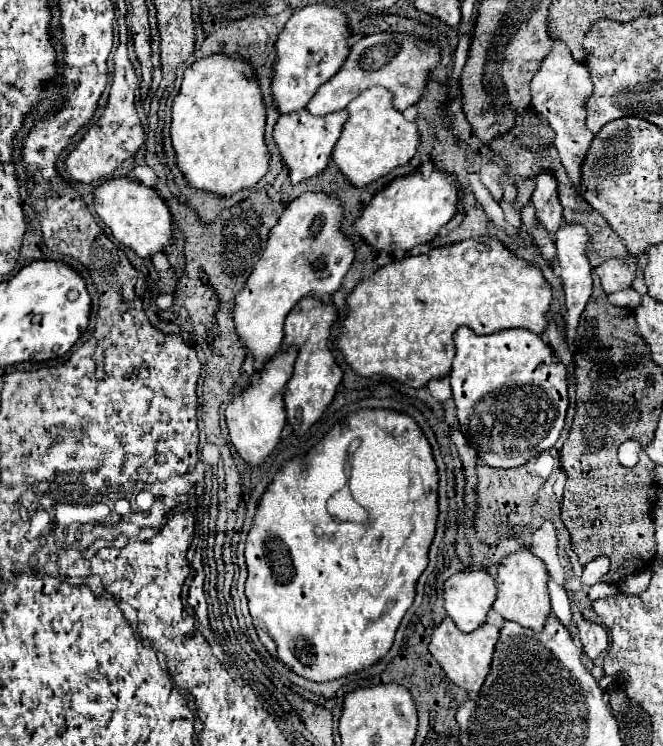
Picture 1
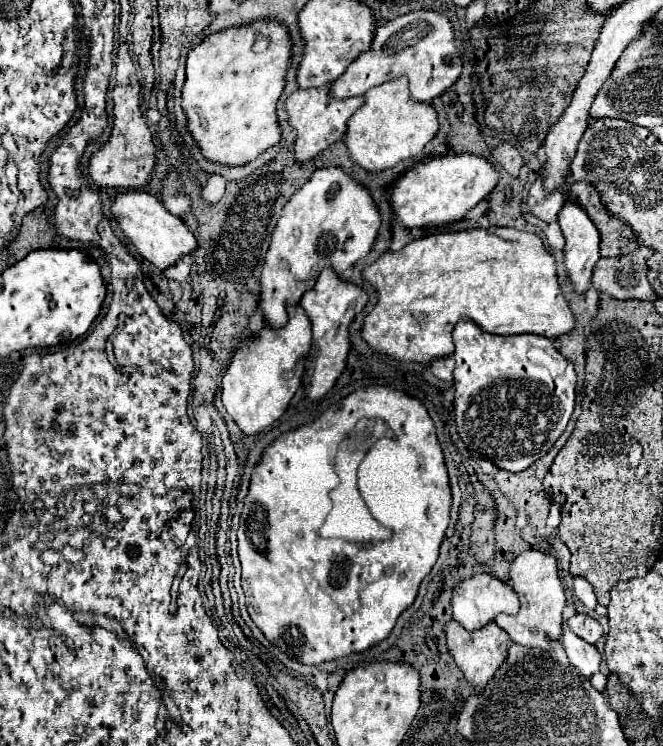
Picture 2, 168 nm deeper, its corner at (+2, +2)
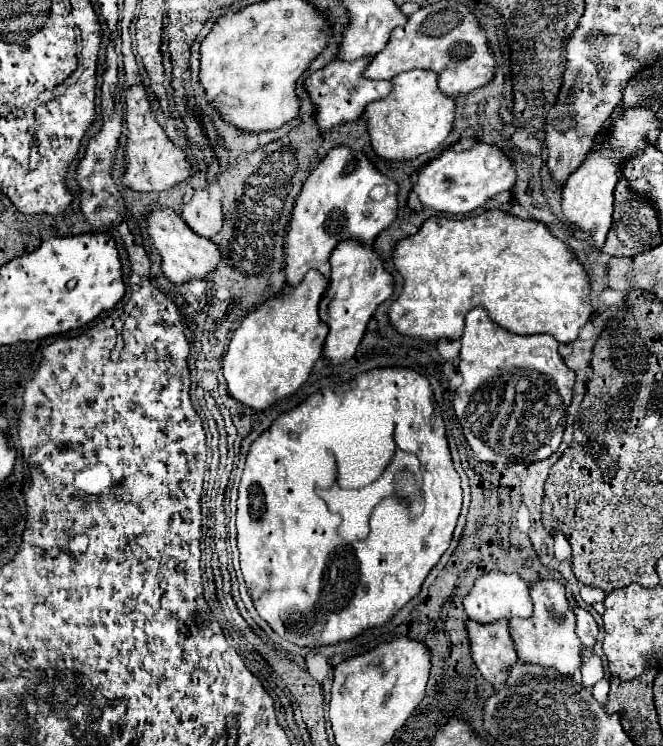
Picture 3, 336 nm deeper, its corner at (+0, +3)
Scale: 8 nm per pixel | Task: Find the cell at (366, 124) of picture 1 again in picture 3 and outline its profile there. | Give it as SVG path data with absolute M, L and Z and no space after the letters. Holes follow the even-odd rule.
M407 70L393 80L393 90L387 98L367 106L365 116L375 152L385 160L413 160L435 150L453 130L455 100L445 96L437 86L433 70Z

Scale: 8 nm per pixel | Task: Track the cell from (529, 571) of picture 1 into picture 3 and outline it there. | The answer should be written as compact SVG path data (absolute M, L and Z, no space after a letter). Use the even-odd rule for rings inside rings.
M541 580L533 584L533 616L527 620L513 618L509 628L519 660L525 664L537 664L543 668L553 668L561 676L573 678L581 668L581 640L575 634L575 614L569 608L565 586L557 580Z

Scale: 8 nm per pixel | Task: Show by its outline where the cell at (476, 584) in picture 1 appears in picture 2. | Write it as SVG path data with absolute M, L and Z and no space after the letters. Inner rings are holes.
M477 573L477 575L461 581L459 587L453 589L451 607L453 607L453 619L457 623L461 623L467 631L475 631L475 629L481 629L483 625L487 625L497 613L509 613L509 615L517 613L519 599L505 581L499 581L497 577L493 577L489 573Z

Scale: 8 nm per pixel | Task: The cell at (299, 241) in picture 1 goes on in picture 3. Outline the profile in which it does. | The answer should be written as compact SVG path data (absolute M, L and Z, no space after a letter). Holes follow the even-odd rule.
M341 144L327 156L331 158L323 158L305 180L291 212L291 228L285 238L285 276L291 286L299 284L311 268L329 274L329 256L341 240L355 238L371 244L397 218L399 184L381 174L365 152L353 152Z

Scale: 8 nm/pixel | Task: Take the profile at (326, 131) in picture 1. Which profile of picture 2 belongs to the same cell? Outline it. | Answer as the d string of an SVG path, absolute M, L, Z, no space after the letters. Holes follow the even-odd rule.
M329 85L319 87L319 89L299 89L285 101L289 125L297 133L295 161L299 163L313 161L319 153L323 153L323 149L337 143L345 135L347 119L363 105L363 97L349 97L345 101L345 99L333 99L327 93L329 93Z

